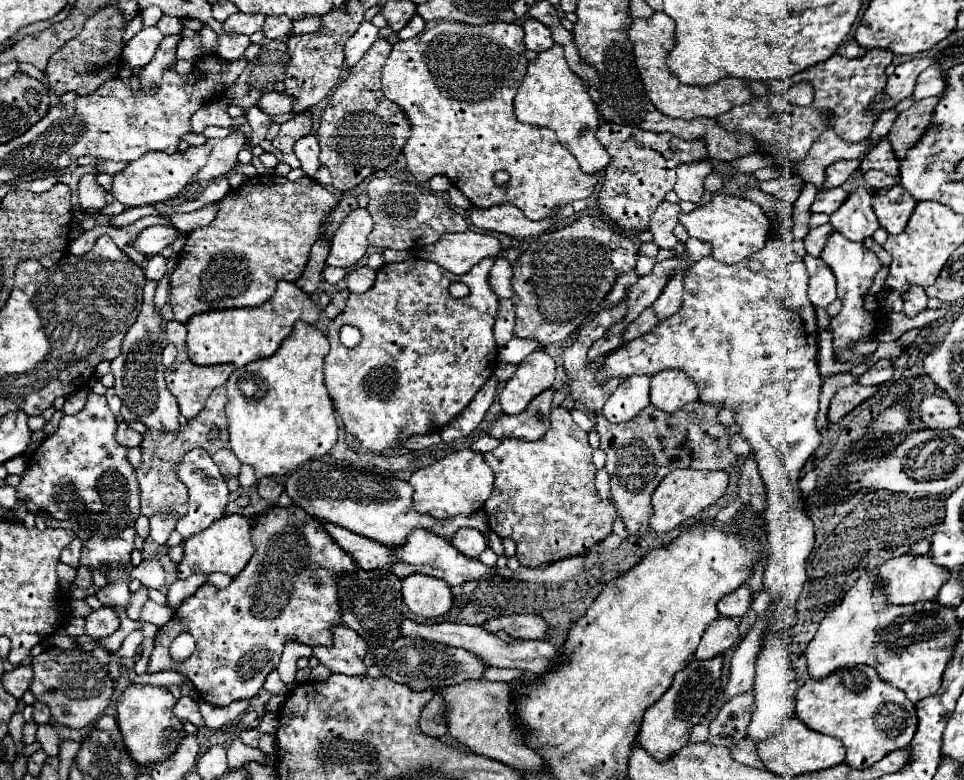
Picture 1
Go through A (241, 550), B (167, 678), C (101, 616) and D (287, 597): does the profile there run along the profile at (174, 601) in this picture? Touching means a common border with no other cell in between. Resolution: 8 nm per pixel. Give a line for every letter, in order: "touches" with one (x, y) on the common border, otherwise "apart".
A: touches (191, 576)
B: apart
C: apart
D: touches (189, 596)

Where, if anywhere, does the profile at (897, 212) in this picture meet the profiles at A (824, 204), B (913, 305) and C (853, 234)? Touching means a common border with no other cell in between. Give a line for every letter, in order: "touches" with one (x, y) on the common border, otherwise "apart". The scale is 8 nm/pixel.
A: apart
B: apart
C: touches (875, 213)

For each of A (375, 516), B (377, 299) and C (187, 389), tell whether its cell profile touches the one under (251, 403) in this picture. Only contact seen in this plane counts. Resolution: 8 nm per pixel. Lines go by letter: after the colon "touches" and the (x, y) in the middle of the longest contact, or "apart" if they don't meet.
A: touches (301, 466)
B: touches (326, 386)
C: touches (229, 375)

